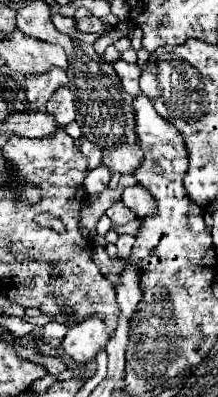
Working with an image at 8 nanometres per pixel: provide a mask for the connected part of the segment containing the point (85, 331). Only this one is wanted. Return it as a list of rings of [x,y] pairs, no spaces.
[[[88,317],[86,321],[70,327],[62,347],[78,367],[86,367],[106,347],[108,337],[110,333],[104,329],[104,323],[98,317]]]

